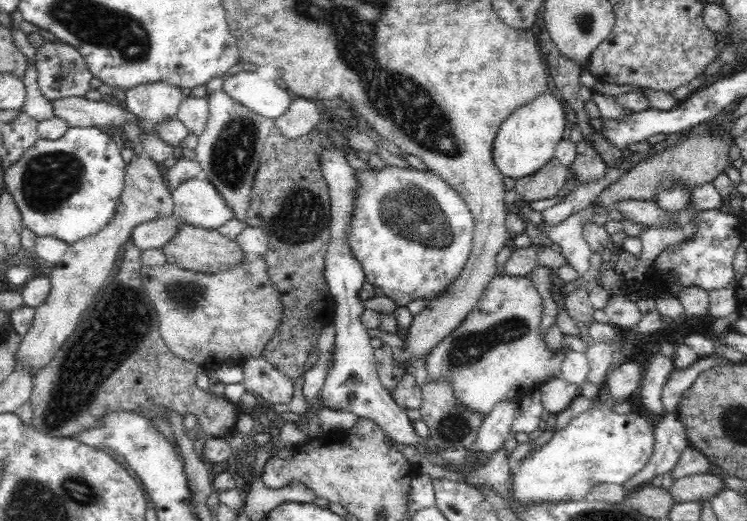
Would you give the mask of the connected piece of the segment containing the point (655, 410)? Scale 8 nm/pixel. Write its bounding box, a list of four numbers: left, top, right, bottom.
[638,354,674,420]

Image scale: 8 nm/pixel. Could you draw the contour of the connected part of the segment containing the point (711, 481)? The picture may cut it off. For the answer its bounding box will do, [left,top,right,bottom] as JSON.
[668,474,724,504]

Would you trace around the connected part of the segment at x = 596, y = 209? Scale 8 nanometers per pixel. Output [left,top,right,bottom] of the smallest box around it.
[538,204,628,276]

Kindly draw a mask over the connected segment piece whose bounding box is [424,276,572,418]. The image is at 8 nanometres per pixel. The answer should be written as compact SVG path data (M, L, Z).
M494 276L492 282L488 284L488 288L484 290L482 298L478 300L476 308L466 316L466 320L460 324L460 328L456 328L454 332L450 332L438 346L434 346L434 350L426 356L426 374L428 380L448 380L456 402L464 404L468 410L472 412L480 412L484 414L484 418L492 412L492 408L498 402L518 402L518 398L532 390L538 388L542 384L546 384L548 380L560 378L562 374L562 362L566 358L568 352L572 352L572 348L566 348L562 344L562 350L552 352L544 338L546 334L542 334L542 296L538 294L536 286L532 284L532 280L528 276Z

